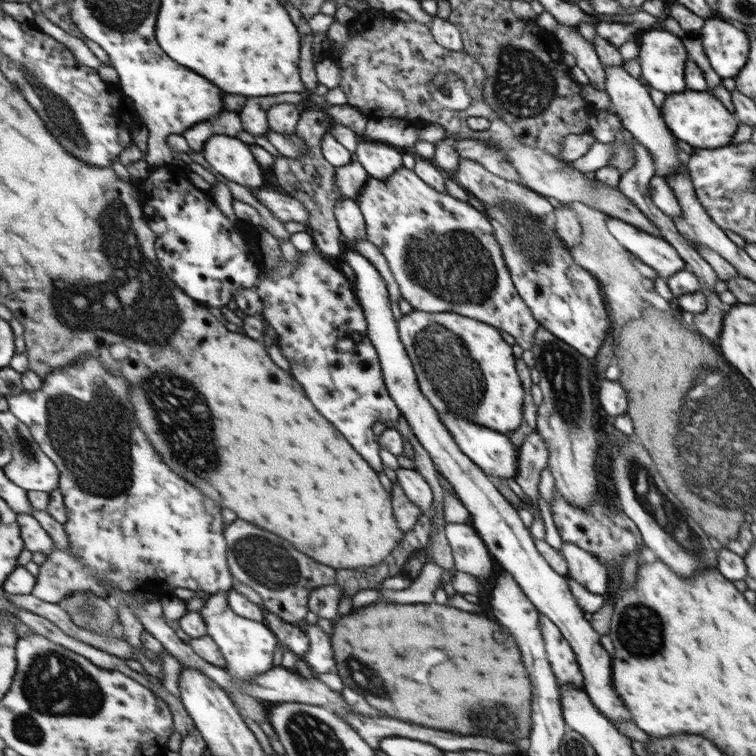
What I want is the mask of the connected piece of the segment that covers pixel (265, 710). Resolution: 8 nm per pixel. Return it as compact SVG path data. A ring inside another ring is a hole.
M218 592L218 594L211 595L200 611L206 618L209 636L212 636L218 642L222 651L224 651L224 655L226 655L226 661L228 661L226 669L236 677L236 684L227 689L232 699L234 699L234 703L237 704L242 714L252 718L258 724L261 720L271 722L271 708L273 705L269 701L250 696L246 687L258 675L273 669L274 656L276 656L276 650L278 650L281 642L277 638L277 634L266 623L240 616L234 611L229 598L230 592Z

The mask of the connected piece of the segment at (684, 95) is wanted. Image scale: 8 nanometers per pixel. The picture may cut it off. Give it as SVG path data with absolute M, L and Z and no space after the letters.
M686 90L668 95L662 105L662 117L677 140L688 143L693 149L716 149L735 142L740 121L728 112L724 102L716 100L712 93Z

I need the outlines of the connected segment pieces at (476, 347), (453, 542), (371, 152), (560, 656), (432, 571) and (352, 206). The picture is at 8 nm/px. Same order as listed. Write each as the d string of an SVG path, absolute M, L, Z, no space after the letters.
M412 310L397 322L400 340L415 370L422 394L442 414L454 414L504 434L518 430L524 420L524 387L516 370L512 346L502 340L493 325L454 312L422 312Z
M469 522L465 524L446 523L444 533L458 572L478 577L480 581L491 578L492 571L497 568L497 564L489 553L488 545Z
M360 139L354 160L357 160L366 169L370 177L378 180L388 178L396 169L402 167L401 150L384 143Z
M542 612L538 616L538 622L557 680L560 684L574 684L576 688L584 689L584 675L581 673L570 644L562 637L552 620L548 616L544 616Z
M427 560L420 575L413 579L412 584L404 590L378 589L382 600L388 602L434 602L434 591L439 587L442 574L444 574L434 560Z
M342 197L334 203L334 216L341 230L342 243L352 246L354 242L366 239L366 222L358 203L348 197Z

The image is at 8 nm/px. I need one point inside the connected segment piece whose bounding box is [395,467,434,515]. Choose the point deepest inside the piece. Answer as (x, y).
(417, 490)

